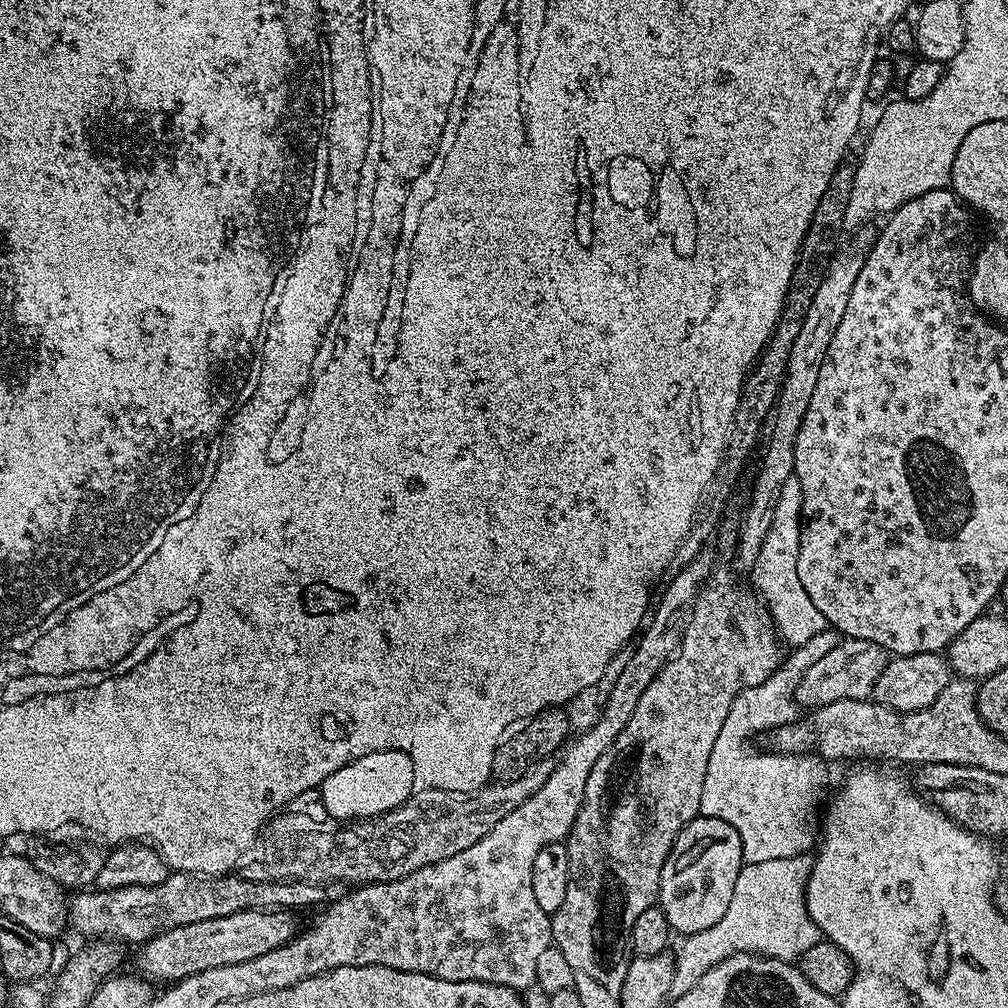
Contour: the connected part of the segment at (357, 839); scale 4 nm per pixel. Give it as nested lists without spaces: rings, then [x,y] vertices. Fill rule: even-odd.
[[[552,758],[537,760],[522,774],[522,778],[489,782],[476,792],[461,794],[447,792],[437,788],[421,787],[412,793],[404,804],[390,809],[380,816],[344,822],[338,828],[312,828],[312,820],[300,812],[281,811],[269,819],[262,832],[262,839],[253,847],[250,858],[239,865],[238,874],[244,880],[270,882],[271,880],[309,880],[311,884],[322,884],[340,880],[346,886],[363,886],[366,884],[385,884],[406,878],[414,870],[424,868],[427,864],[437,864],[446,858],[454,858],[462,850],[470,850],[474,842],[486,838],[506,814],[511,814],[526,802],[542,785],[556,768],[557,761]]]

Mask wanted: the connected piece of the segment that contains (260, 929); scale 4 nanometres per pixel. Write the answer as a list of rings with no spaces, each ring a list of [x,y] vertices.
[[[242,910],[238,914],[226,914],[226,918],[210,918],[206,922],[190,922],[174,926],[144,941],[136,956],[135,971],[149,982],[185,980],[202,970],[214,970],[218,966],[234,966],[238,962],[250,962],[250,958],[262,958],[283,944],[289,944],[297,935],[296,920],[291,911],[263,912]]]

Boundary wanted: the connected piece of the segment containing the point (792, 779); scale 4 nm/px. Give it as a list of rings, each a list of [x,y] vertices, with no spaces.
[[[829,626],[822,634],[814,634],[810,642],[799,645],[793,651],[796,653],[789,660],[787,657],[766,682],[743,688],[736,695],[730,714],[726,714],[726,722],[722,722],[722,730],[718,730],[714,750],[710,750],[710,762],[706,762],[700,815],[720,818],[738,830],[745,864],[803,856],[817,847],[821,804],[816,791],[823,786],[829,765],[819,758],[805,758],[800,754],[781,754],[775,750],[759,752],[752,745],[752,739],[759,732],[767,733],[798,719],[795,698],[798,682],[802,682],[806,670],[810,670],[818,658],[830,654],[841,639],[841,633]]]

